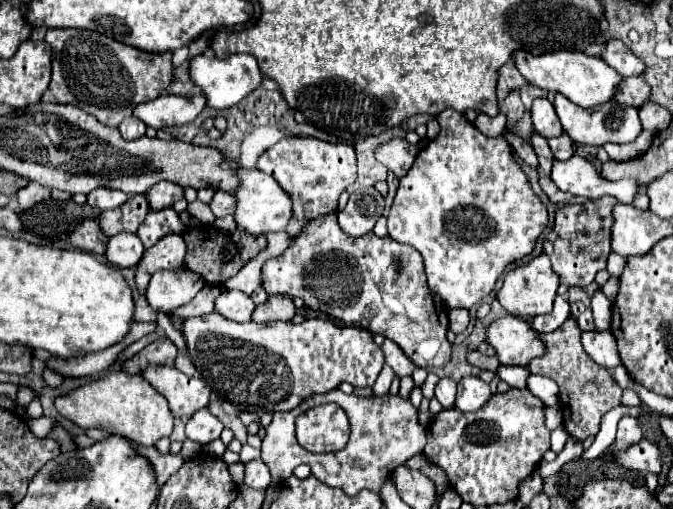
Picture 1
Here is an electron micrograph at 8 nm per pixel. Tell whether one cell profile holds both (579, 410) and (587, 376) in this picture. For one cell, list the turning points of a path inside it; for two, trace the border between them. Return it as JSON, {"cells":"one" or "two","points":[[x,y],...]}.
{"cells":"one","points":[[577,392]]}

